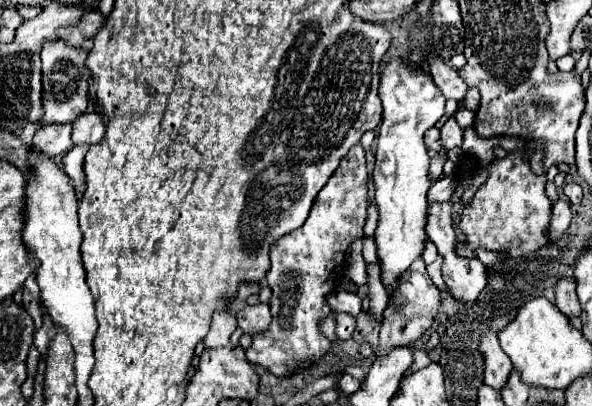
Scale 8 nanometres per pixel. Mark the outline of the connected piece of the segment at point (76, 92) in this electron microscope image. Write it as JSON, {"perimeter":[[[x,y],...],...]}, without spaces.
{"perimeter":[[[63,40],[47,42],[41,50],[43,62],[43,110],[45,116],[41,126],[45,124],[67,124],[73,122],[87,110],[87,80],[89,68],[85,64],[87,52],[83,48],[73,48]]]}

